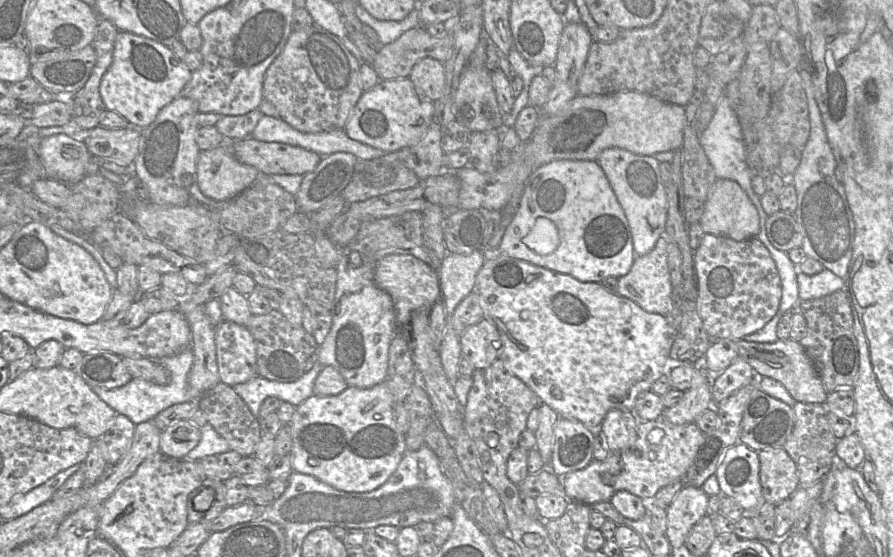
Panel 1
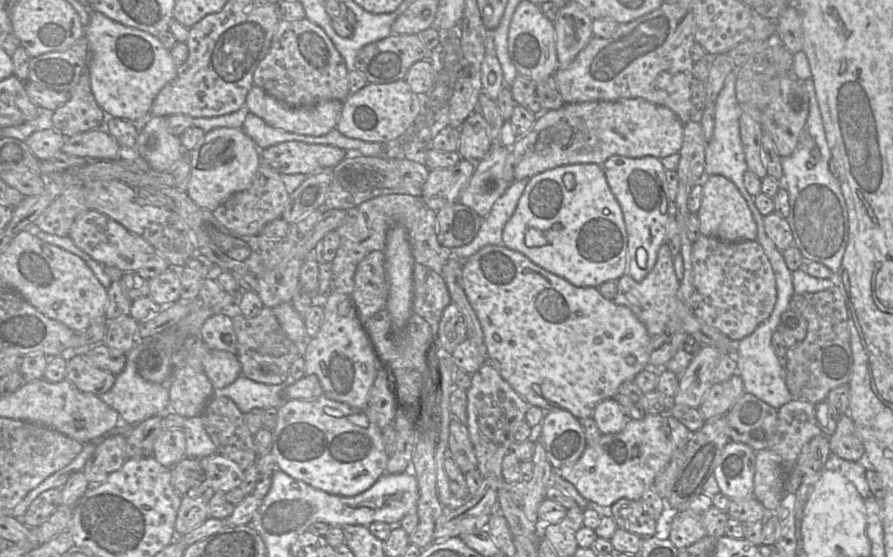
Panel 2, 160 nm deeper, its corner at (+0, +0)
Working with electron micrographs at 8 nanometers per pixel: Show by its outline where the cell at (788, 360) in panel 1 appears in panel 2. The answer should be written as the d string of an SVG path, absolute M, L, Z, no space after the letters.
M666 243L660 246L655 266L642 281L636 282L629 275L624 274L617 280L617 287L616 296L612 301L628 307L652 338L665 332L684 332L693 336L702 345L712 346L721 353L735 356L736 343L697 318L690 307L683 302L680 281L676 277L673 258Z

